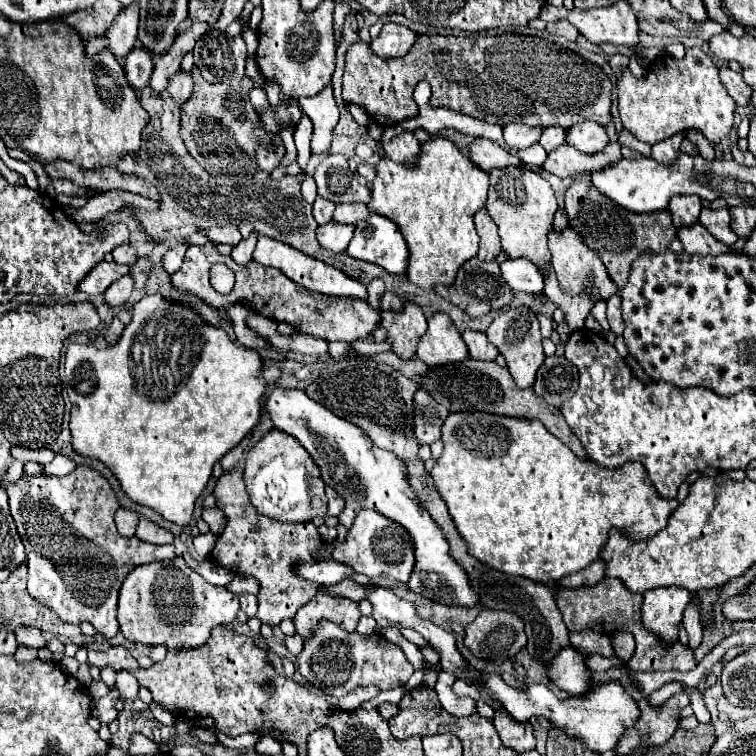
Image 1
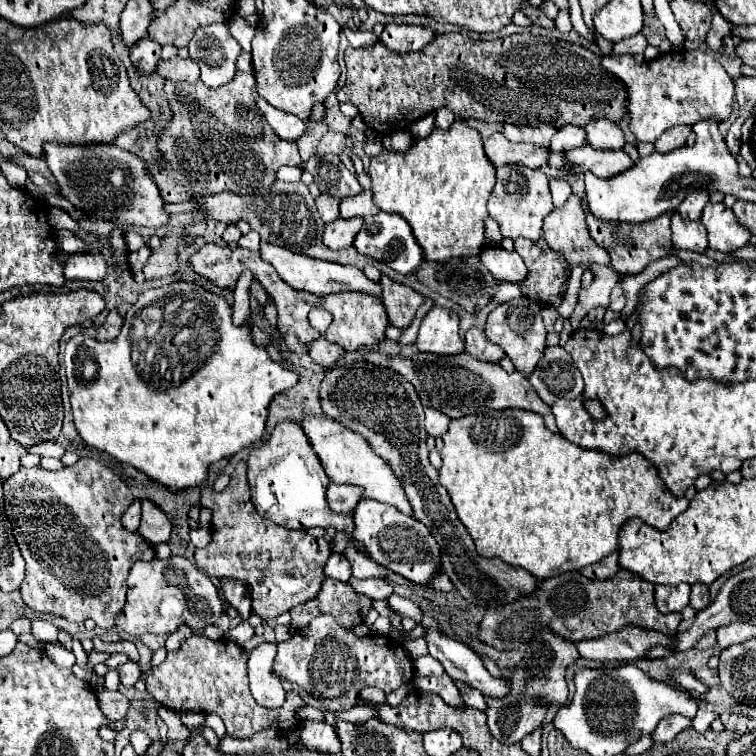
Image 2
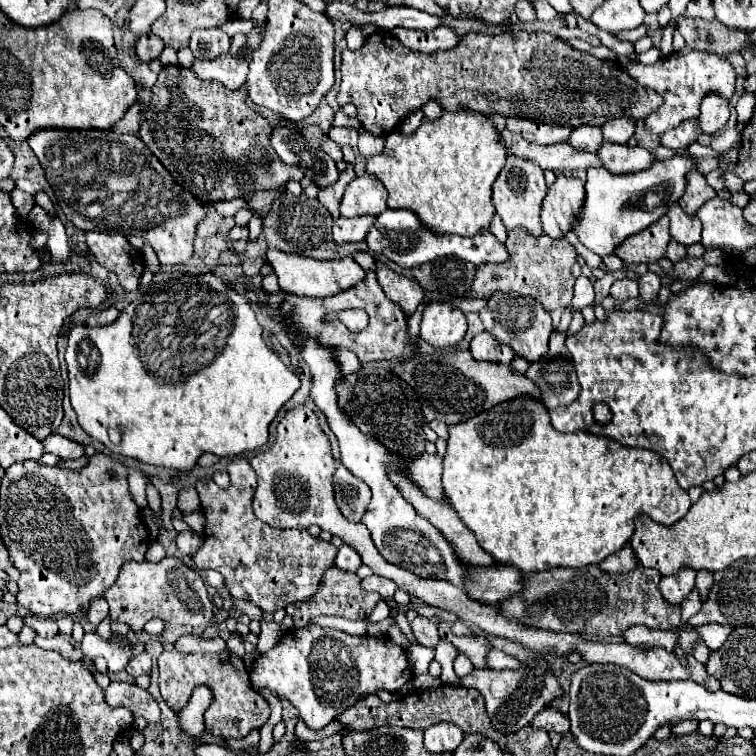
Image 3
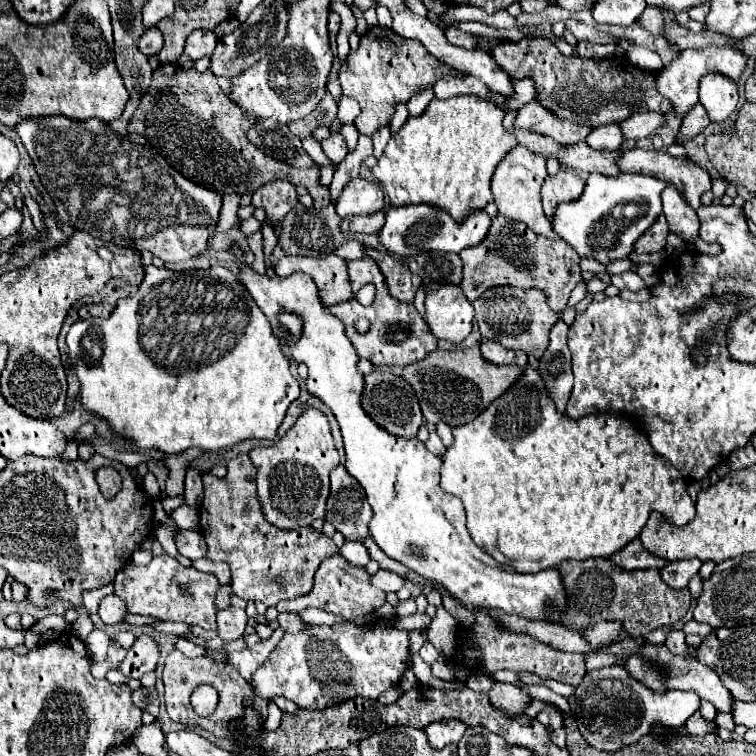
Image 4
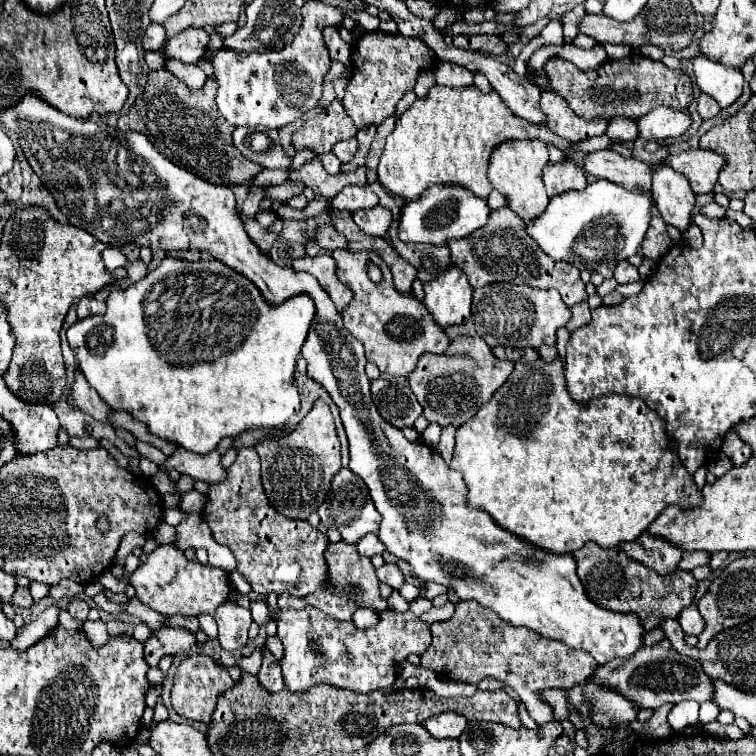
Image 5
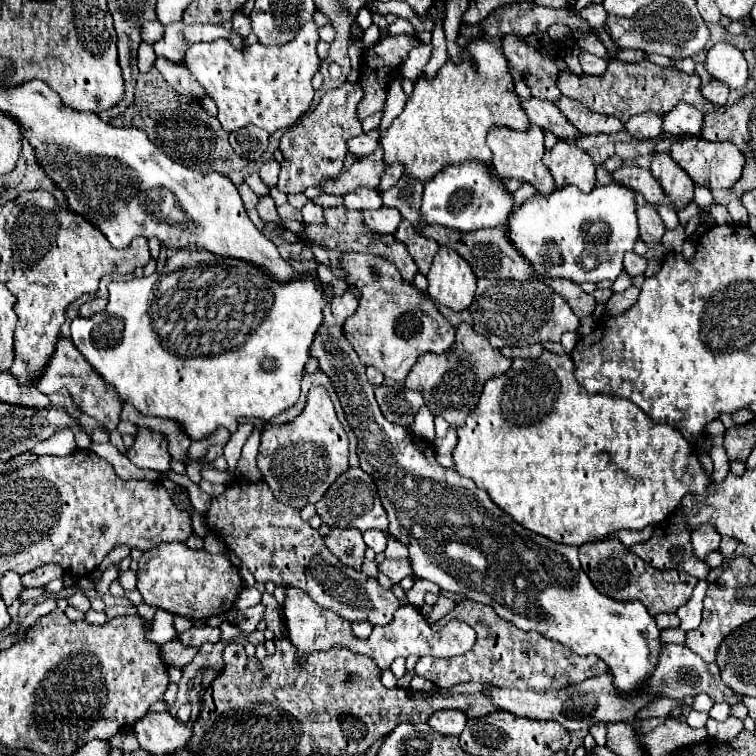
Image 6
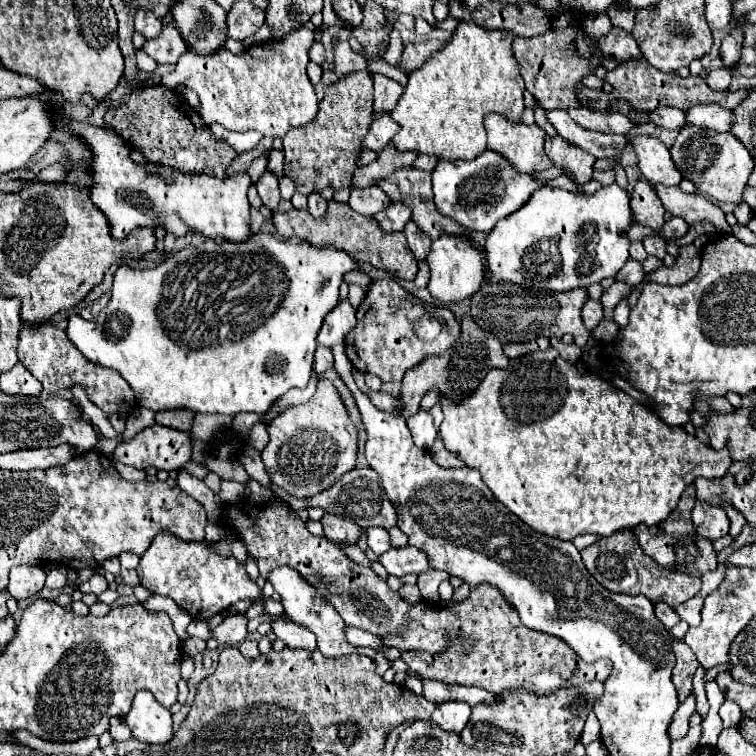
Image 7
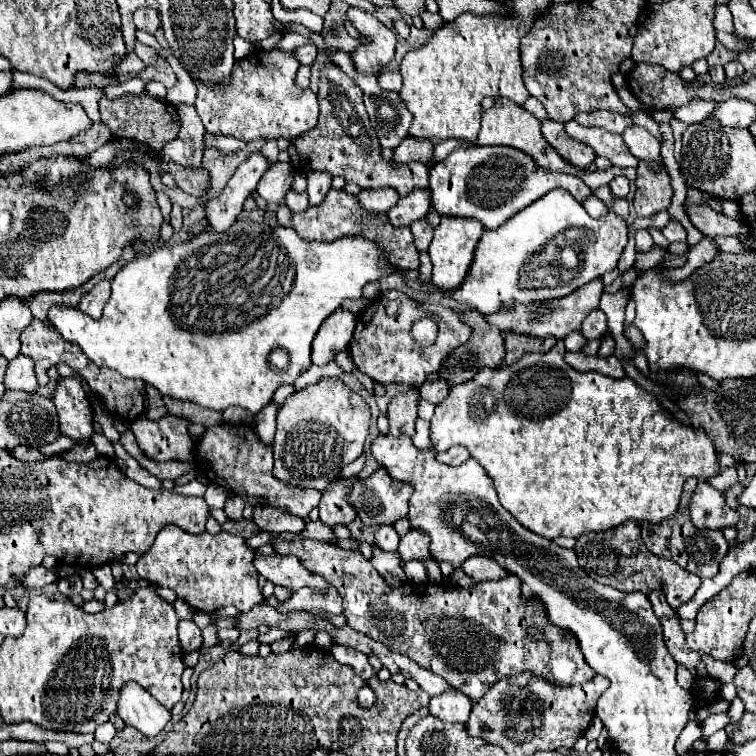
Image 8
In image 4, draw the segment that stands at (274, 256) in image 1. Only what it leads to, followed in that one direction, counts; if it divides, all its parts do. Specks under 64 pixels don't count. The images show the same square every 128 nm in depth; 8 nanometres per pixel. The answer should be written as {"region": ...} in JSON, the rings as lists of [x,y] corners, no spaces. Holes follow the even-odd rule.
{"region":[[[330,254],[322,258],[308,258],[308,256],[284,256],[276,266],[278,276],[290,276],[292,272],[304,272],[316,280],[320,300],[326,306],[336,306],[352,296],[348,274],[346,274],[346,260]]]}

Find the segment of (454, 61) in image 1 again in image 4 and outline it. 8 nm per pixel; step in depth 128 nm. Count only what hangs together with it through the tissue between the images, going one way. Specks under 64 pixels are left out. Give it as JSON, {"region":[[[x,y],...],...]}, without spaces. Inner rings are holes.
{"region":[[[370,28],[364,36],[360,36],[358,50],[348,54],[346,64],[340,70],[340,86],[342,92],[360,104],[360,114],[354,120],[354,126],[360,134],[372,136],[376,130],[390,124],[394,114],[394,106],[398,102],[408,102],[414,92],[420,88],[432,86],[440,76],[460,76],[458,70],[442,64],[434,68],[434,56],[418,42],[410,38],[402,38],[392,30]],[[544,38],[500,42],[492,50],[492,56],[514,80],[532,76],[538,100],[562,120],[574,120],[578,124],[598,128],[610,122],[622,122],[636,112],[672,112],[672,102],[656,92],[656,72],[630,64],[626,56],[602,60],[564,56],[550,40]]]}

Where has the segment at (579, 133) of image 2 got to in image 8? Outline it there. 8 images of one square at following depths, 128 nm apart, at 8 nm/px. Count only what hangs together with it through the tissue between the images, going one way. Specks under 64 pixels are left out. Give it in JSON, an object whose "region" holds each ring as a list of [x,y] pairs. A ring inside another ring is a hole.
{"region":[[[690,100],[686,106],[674,110],[674,118],[678,120],[684,120],[688,124],[696,124],[696,122],[702,122],[708,118],[708,112],[712,112],[712,108],[716,108],[718,102],[714,100]]]}

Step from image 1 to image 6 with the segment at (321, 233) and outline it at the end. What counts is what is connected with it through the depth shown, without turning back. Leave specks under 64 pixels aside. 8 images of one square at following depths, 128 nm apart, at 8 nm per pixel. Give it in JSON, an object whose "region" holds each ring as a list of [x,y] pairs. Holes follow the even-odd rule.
{"region":[[[382,206],[378,210],[366,210],[362,214],[368,228],[378,234],[394,234],[402,218],[396,208],[388,208],[388,206]]]}

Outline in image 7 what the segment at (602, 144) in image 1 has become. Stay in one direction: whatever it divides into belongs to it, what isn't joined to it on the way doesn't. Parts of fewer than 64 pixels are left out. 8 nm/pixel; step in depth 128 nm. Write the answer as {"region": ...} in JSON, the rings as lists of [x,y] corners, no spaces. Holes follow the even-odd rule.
{"region":[[[706,104],[706,106],[692,106],[686,112],[688,124],[696,124],[696,126],[704,126],[716,132],[728,132],[728,128],[732,128],[732,116],[734,110],[730,108],[720,108],[718,104]]]}

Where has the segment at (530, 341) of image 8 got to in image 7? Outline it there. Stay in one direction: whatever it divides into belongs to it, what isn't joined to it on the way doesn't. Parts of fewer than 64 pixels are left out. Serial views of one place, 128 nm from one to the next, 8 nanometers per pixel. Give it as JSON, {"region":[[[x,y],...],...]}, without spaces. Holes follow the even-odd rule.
{"region":[[[528,342],[528,344],[504,344],[504,354],[508,358],[518,358],[518,356],[534,352],[534,350],[536,350],[534,342]]]}

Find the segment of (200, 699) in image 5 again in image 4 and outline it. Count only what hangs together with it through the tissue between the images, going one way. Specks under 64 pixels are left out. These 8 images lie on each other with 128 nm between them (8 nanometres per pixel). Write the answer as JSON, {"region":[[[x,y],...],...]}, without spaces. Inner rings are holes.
{"region":[[[170,652],[168,654],[166,666],[164,666],[164,672],[162,672],[162,680],[164,680],[164,688],[166,688],[166,710],[168,710],[170,720],[186,724],[186,726],[196,724],[196,726],[212,732],[218,738],[230,736],[228,722],[232,718],[242,716],[246,700],[252,694],[252,688],[246,684],[246,680],[228,662],[216,662],[216,660],[210,660],[210,658],[194,658],[192,660],[192,658],[186,658],[182,652]],[[200,684],[208,684],[208,686],[216,688],[216,692],[220,696],[216,712],[206,716],[206,718],[198,718],[198,714],[192,710],[192,704],[190,704],[190,696]]]}

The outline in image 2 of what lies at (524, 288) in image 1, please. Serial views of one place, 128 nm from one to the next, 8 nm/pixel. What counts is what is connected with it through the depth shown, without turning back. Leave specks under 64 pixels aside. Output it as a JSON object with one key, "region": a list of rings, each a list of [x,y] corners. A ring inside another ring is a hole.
{"region":[[[484,246],[480,248],[478,258],[496,280],[518,282],[524,280],[524,276],[528,274],[522,258],[516,252],[504,250],[502,246]]]}

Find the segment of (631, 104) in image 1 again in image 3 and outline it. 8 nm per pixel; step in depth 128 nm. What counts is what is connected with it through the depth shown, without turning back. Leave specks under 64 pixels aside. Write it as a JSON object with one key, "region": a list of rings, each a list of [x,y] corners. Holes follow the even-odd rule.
{"region":[[[695,50],[674,52],[670,56],[660,58],[652,66],[630,64],[624,70],[634,80],[644,84],[646,88],[652,88],[664,96],[664,104],[646,118],[646,126],[654,134],[662,134],[670,128],[676,128],[680,122],[684,122],[688,118],[698,118],[700,102],[708,92],[718,92],[718,94],[730,98],[734,94],[734,84],[736,84],[736,70],[732,68],[732,64],[728,64],[728,60],[724,60],[724,56]]]}

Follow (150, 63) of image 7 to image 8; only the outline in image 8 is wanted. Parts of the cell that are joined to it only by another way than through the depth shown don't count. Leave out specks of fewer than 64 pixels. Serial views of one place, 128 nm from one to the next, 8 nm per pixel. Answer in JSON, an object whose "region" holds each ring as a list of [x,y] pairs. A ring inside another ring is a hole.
{"region":[[[130,52],[130,54],[126,54],[126,58],[116,66],[116,72],[114,72],[114,76],[120,76],[120,74],[132,74],[132,72],[140,72],[140,70],[144,70],[146,66],[142,64],[142,60],[134,54],[134,52]]]}

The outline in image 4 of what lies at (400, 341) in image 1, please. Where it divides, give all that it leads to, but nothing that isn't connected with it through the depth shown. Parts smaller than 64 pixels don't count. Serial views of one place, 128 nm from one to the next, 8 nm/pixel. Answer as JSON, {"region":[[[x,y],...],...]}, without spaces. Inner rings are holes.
{"region":[[[364,246],[364,248],[366,248],[366,254],[376,260],[376,264],[378,264],[380,270],[382,270],[382,274],[386,276],[386,284],[388,284],[390,294],[392,294],[396,300],[400,300],[400,302],[412,304],[414,294],[416,294],[416,290],[418,290],[420,284],[422,284],[420,276],[412,274],[410,268],[408,268],[398,256],[392,256],[392,254],[388,254],[388,252],[374,250],[374,248],[370,248],[370,246]]]}

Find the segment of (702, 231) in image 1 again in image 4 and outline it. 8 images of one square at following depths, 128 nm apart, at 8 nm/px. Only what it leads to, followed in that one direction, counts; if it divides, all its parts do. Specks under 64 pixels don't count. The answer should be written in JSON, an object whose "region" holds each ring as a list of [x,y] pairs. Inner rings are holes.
{"region":[[[666,184],[664,196],[662,196],[662,206],[664,206],[664,216],[668,220],[670,232],[678,234],[682,240],[690,242],[698,236],[698,216],[696,210],[690,208],[690,204],[672,188],[672,184]]]}

